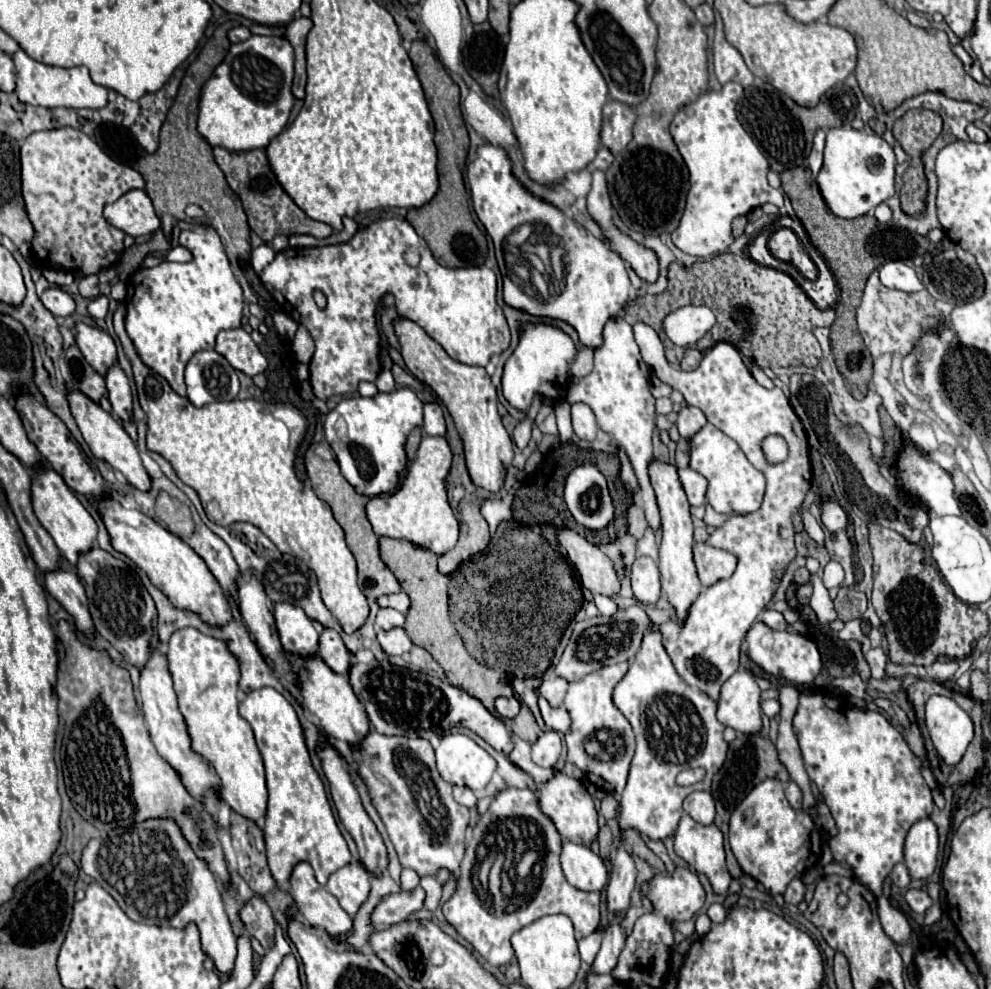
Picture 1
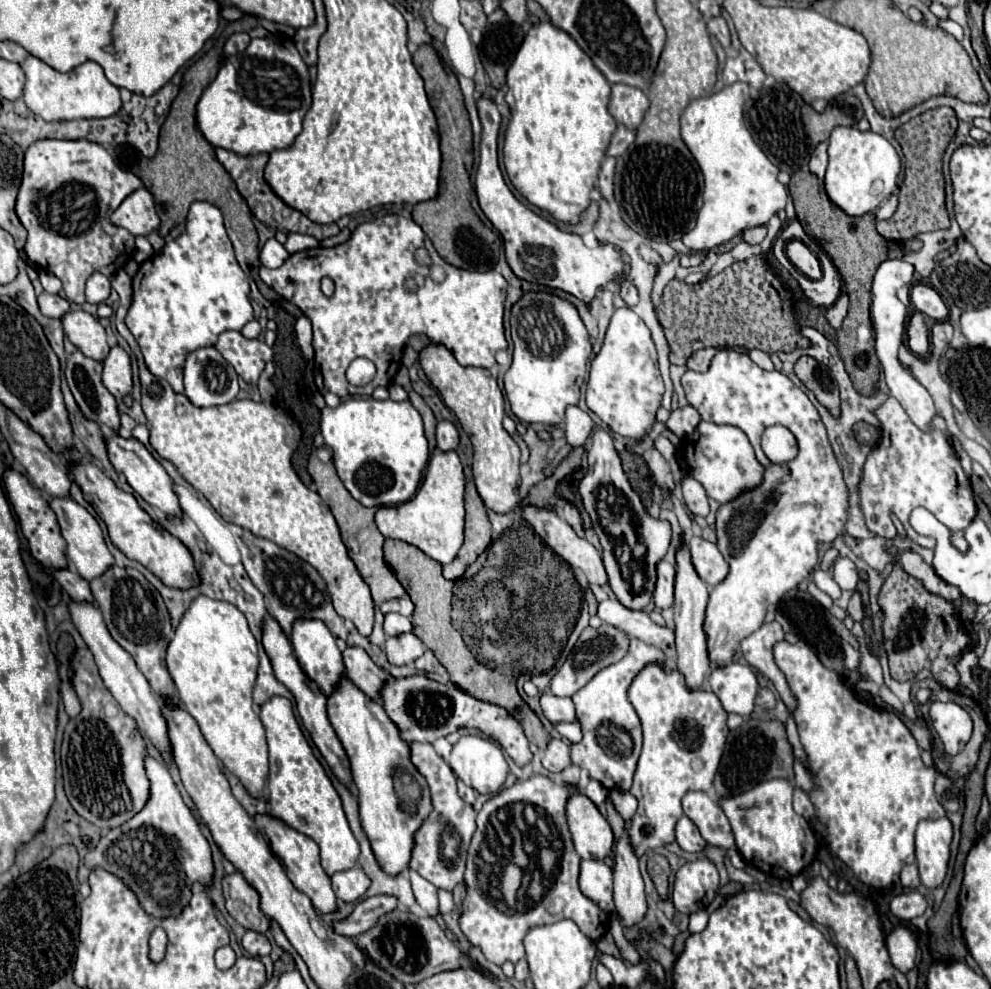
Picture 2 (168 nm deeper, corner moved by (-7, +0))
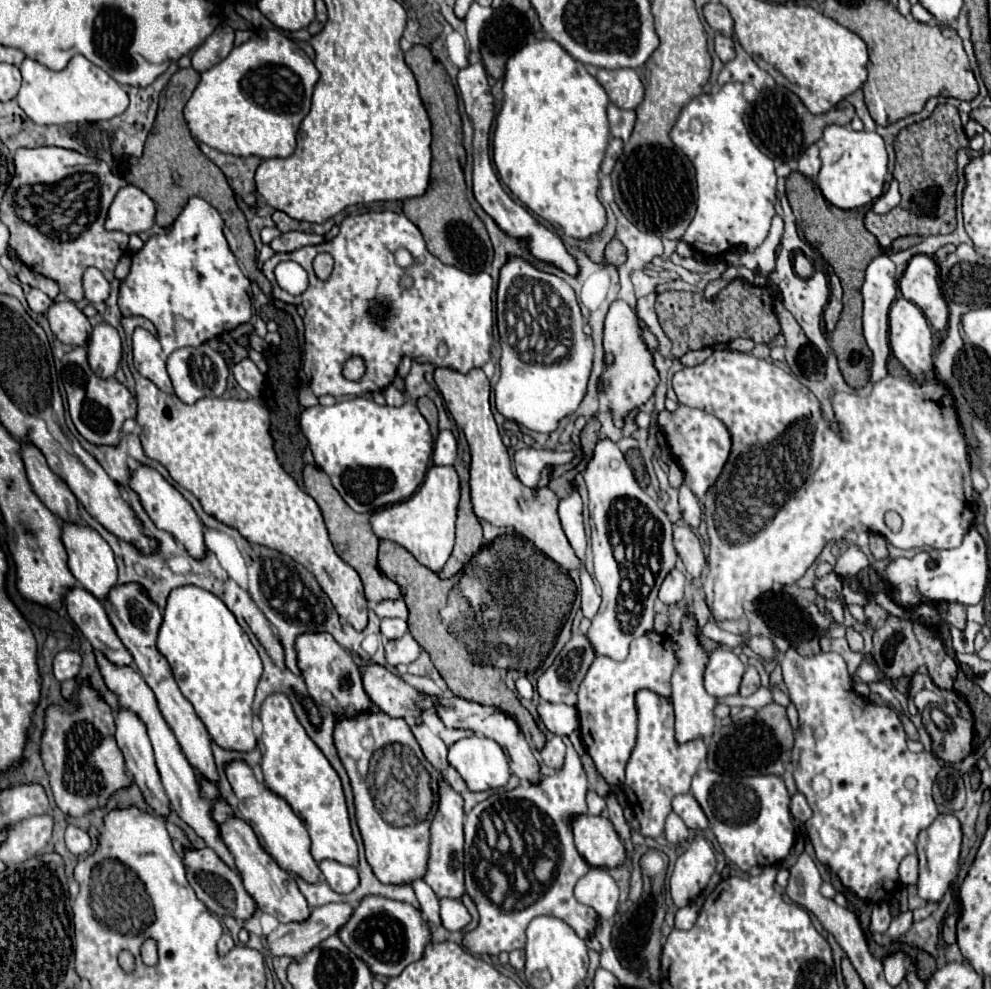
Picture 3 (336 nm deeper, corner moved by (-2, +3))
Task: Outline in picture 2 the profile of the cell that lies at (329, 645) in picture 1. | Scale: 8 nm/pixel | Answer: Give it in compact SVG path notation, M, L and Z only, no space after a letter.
M347 647L343 651L343 661L349 681L355 683L373 701L381 701L381 689L387 681L385 671L377 667L361 647Z

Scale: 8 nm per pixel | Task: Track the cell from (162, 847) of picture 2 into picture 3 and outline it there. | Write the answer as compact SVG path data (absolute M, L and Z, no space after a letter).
M120 710L116 714L116 742L118 742L118 748L122 750L124 758L126 758L126 768L130 770L130 774L134 776L134 782L138 784L148 808L152 814L160 816L160 818L166 818L170 814L170 800L166 796L166 790L162 788L162 782L160 782L160 774L158 774L158 768L154 764L154 752L152 752L152 744L148 740L148 734L146 734L146 728L144 724L140 722L140 718L130 712L130 710Z

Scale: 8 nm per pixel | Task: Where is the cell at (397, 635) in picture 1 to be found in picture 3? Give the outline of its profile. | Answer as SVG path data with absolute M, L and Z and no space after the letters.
M406 632L406 636L398 638L398 640L388 640L384 644L384 650L386 650L386 660L388 664L392 666L398 666L398 664L410 664L418 658L420 654L420 646L418 642L412 638L410 632Z

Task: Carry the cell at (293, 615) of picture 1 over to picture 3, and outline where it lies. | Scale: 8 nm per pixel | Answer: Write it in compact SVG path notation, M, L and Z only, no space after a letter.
M304 632L302 636L298 636L296 654L298 654L298 668L304 676L308 694L320 708L330 710L336 716L340 714L354 716L358 712L372 708L372 702L362 688L356 660L348 656L348 652L328 632L314 632L314 634Z

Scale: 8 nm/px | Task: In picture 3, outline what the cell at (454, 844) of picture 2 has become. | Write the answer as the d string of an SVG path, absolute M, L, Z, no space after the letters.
M440 778L438 780L438 812L430 826L430 854L428 854L428 868L424 874L426 884L436 892L438 898L460 898L464 894L464 800L462 796L452 790L452 786Z

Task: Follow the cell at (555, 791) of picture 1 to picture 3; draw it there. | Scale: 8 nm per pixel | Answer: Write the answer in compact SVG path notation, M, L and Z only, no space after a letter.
M580 814L572 818L576 850L584 856L590 866L614 868L622 866L626 850L608 818Z

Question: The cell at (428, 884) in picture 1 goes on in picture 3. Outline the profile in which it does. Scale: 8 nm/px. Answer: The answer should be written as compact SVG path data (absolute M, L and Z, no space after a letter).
M440 900L440 918L446 930L462 930L470 922L470 914L460 900Z

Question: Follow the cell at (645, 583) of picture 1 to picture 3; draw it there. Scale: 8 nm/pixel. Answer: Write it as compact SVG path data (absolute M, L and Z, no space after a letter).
M672 568L666 576L666 580L662 582L660 586L660 592L658 592L658 598L666 604L666 606L672 606L672 604L678 604L684 600L686 596L686 586L688 586L688 580L682 572L678 572L676 568Z

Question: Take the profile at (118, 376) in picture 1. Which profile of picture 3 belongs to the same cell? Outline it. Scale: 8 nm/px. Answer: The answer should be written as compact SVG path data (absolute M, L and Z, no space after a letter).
M98 324L88 342L88 362L90 368L94 368L96 376L102 376L104 380L114 378L118 366L122 360L122 348L120 348L120 336L118 332L108 324Z

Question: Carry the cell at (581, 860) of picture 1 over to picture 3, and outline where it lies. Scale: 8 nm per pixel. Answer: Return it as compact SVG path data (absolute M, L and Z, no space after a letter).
M590 868L574 888L578 902L592 906L602 920L610 920L618 907L618 886L606 868Z

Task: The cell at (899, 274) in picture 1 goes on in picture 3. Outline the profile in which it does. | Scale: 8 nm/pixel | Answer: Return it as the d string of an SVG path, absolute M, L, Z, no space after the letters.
M882 254L874 258L866 270L866 282L862 286L862 296L864 296L864 338L868 342L868 348L874 352L872 360L872 382L880 382L882 378L888 376L888 356L890 356L890 342L888 342L888 310L892 302L896 300L898 286L896 286L896 276L894 276L894 262Z

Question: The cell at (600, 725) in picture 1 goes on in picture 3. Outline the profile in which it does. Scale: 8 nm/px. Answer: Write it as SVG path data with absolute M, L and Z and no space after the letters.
M646 632L644 636L632 640L630 654L622 662L616 662L608 656L596 656L596 660L592 662L586 678L578 688L576 708L586 750L592 756L596 770L608 784L622 784L626 762L636 744L636 690L648 688L660 696L670 696L670 676L674 672L674 666L676 658L672 642L666 634L658 632Z

